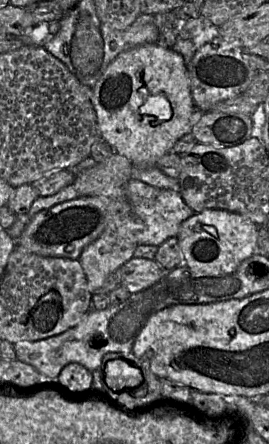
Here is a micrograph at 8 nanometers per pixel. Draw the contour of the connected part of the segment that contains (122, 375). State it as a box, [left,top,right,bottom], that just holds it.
[104,360,143,392]

